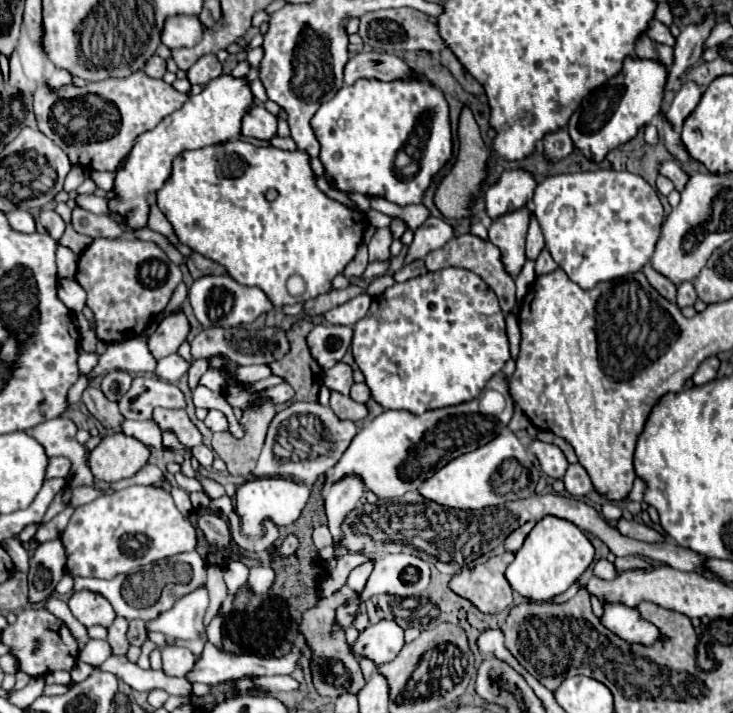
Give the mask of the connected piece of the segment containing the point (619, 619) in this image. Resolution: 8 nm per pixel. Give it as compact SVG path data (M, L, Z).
M606 603L603 607L604 613L600 617L600 623L606 629L614 631L626 643L654 645L658 639L664 637L658 627L654 627L654 623L642 619L636 607L626 607L622 603Z

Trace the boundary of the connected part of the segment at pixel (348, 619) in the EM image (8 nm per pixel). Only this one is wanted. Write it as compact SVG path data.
M354 599L350 605L342 605L342 607L338 607L336 617L338 617L338 625L340 625L342 629L346 629L348 625L352 625L352 623L354 623L358 601L360 601L360 599Z

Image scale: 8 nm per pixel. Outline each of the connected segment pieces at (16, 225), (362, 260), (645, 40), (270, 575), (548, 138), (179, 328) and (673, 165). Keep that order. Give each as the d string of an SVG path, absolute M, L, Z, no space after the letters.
M10 211L6 217L8 217L8 223L14 231L20 231L20 233L34 233L36 231L34 217L28 211Z
M366 243L358 245L358 255L354 255L354 259L346 265L346 269L342 271L346 277L360 277L364 273L368 265L368 251L366 251Z
M642 34L635 44L635 52L641 59L656 59L657 54L653 47L653 41L646 34Z
M255 567L249 571L248 585L254 594L264 594L274 583L274 571L270 567Z
M566 129L552 131L550 135L544 135L542 137L542 143L544 143L546 157L550 157L552 161L558 161L558 159L566 157L572 151L572 147L574 147Z
M174 311L164 317L156 329L156 333L148 339L150 353L154 359L162 359L178 351L178 347L186 341L190 333L190 321L182 311Z
M664 161L660 167L660 173L666 175L674 183L676 191L684 191L688 175L686 175L686 171L682 171L682 165L678 161Z

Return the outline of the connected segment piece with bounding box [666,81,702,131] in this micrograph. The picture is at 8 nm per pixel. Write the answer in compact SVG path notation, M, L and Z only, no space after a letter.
M686 81L682 85L682 89L674 95L674 101L672 101L670 109L666 111L666 119L676 131L682 129L684 119L694 111L700 97L702 97L702 89L694 81Z

